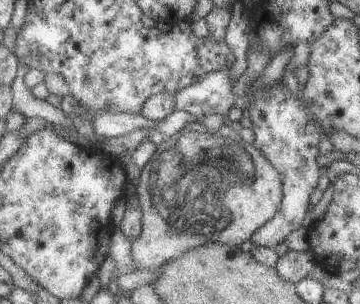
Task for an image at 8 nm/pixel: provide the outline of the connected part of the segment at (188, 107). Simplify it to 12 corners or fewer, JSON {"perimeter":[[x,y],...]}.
{"perimeter":[[214,71],[178,91],[176,109],[197,119],[225,116],[237,97],[228,75]]}

